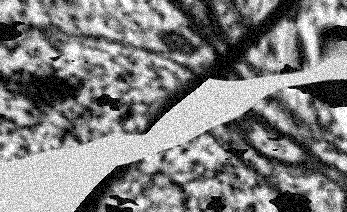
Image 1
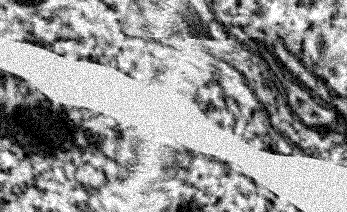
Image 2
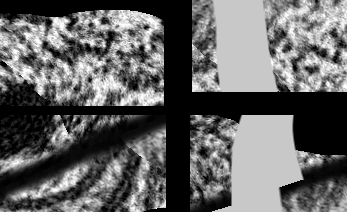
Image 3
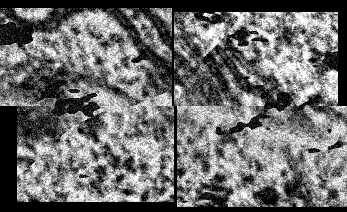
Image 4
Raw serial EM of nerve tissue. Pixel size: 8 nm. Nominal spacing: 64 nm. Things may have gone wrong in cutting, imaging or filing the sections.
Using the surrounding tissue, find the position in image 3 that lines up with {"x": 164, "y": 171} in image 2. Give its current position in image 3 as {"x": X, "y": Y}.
{"x": 141, "y": 75}

